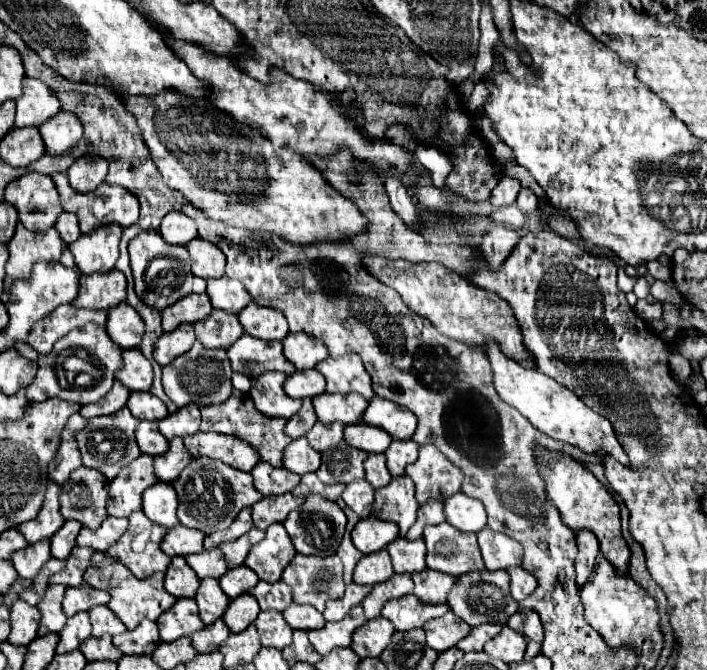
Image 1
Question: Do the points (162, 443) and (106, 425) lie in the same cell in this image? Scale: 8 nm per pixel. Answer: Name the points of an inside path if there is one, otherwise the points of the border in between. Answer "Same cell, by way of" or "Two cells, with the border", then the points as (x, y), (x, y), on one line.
Two cells, with the border (141, 421), (138, 424), (138, 427), (135, 431), (135, 439), (138, 443), (138, 446), (140, 447), (141, 453)

